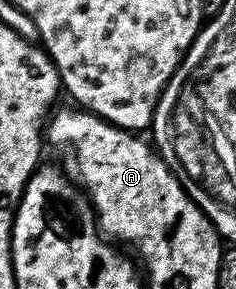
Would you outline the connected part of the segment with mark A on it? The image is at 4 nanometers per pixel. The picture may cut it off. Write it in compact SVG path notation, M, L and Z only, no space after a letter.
M57 110L47 124L46 139L47 142L49 139L54 146L64 150L64 155L68 158L69 169L67 170L77 171L81 181L88 186L87 194L90 196L101 232L105 236L113 235L108 237L113 240L121 239L124 243L150 243L149 248L153 254L168 255L168 251L176 251L176 247L164 247L164 243L168 243L172 235L176 235L176 239L184 239L184 235L188 235L184 227L192 227L192 219L205 218L200 206L184 192L182 185L166 165L164 155L156 152L159 150L151 142L143 143L140 140L143 138L139 134L123 131L113 123L99 119L90 111L75 110Z

